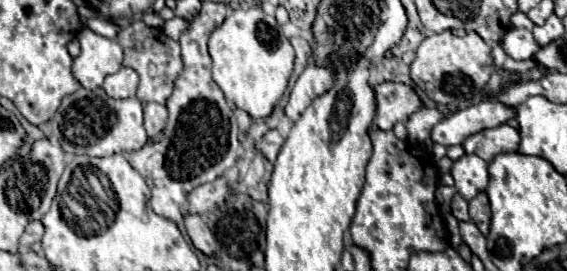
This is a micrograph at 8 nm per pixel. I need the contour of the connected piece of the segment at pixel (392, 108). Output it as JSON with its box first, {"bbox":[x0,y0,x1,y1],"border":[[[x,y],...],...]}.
{"bbox":[374,83,422,129],"border":[[[382,83],[374,87],[376,93],[376,119],[378,129],[392,129],[394,123],[406,121],[414,111],[422,107],[414,89],[404,83]]]}

